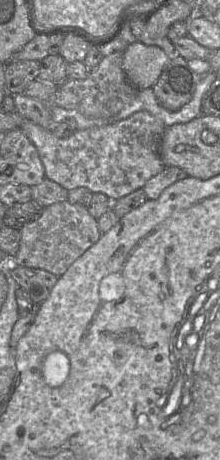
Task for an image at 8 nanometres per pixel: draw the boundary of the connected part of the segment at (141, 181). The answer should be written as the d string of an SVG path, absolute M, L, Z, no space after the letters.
M138 111L126 119L110 125L78 129L66 138L59 138L50 129L43 128L29 120L25 120L19 128L36 147L45 169L46 178L58 183L68 191L77 187L86 187L92 193L105 194L113 202L143 188L150 178L166 167L160 157L160 145L166 125L160 118L148 111Z

